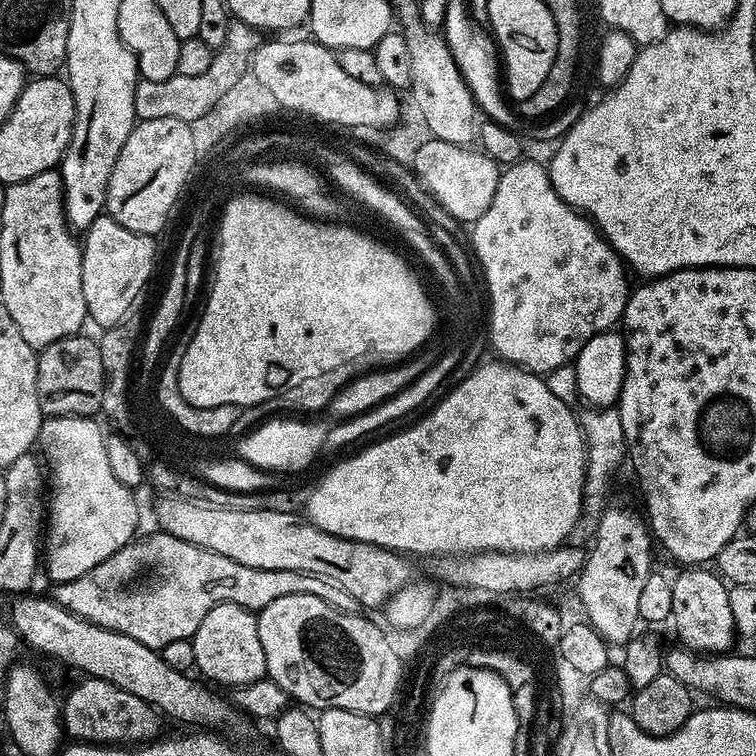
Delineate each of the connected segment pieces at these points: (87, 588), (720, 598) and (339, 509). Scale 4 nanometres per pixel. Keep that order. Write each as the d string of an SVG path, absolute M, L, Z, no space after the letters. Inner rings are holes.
M155 530L149 536L141 535L132 539L129 544L122 546L106 562L94 566L82 578L74 578L65 584L55 585L54 599L64 608L70 609L76 616L88 620L91 624L102 626L106 630L114 630L142 642L142 646L150 646L157 650L170 646L170 642L191 640L192 635L202 626L202 618L214 610L222 602L234 602L243 608L259 610L270 606L274 598L286 598L286 594L314 594L314 598L322 598L330 606L343 612L356 612L358 605L346 590L342 590L332 581L323 576L306 574L298 570L262 570L242 566L242 562L234 562L234 558L226 558L217 552L194 546L185 540L179 540L163 530ZM147 572L154 572L152 585L149 588L139 588L136 579Z
M688 566L674 576L672 580L672 593L674 602L672 603L671 623L676 624L676 632L680 635L679 643L685 648L690 648L694 652L705 654L724 654L729 651L732 639L737 639L738 633L734 626L734 616L730 614L730 594L729 585L721 580L715 571L704 566Z
M539 375L532 380L472 380L467 376L452 389L453 392L429 416L422 417L413 428L396 432L393 436L362 449L357 456L334 465L321 478L320 485L308 492L307 519L335 536L377 544L379 548L390 548L401 554L417 552L423 558L463 556L474 552L545 552L567 545L583 510L583 486L588 462L584 434L577 413L571 412L568 402L555 397L545 387L545 381ZM539 504L552 504L548 516L532 516L532 511Z

